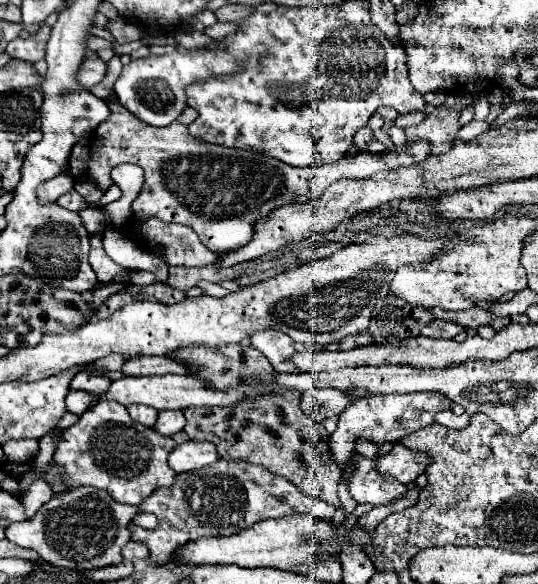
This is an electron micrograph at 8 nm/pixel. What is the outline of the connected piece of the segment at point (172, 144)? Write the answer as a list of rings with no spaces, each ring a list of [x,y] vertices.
[[[116,98],[106,100],[106,104],[110,108],[110,118],[94,132],[88,178],[106,190],[112,184],[110,170],[114,166],[122,162],[142,166],[144,186],[132,202],[134,220],[158,216],[166,222],[188,224],[194,232],[198,232],[202,244],[216,254],[246,246],[254,236],[254,222],[266,218],[274,208],[294,204],[296,200],[317,200],[334,180],[366,179],[379,171],[422,162],[432,148],[428,140],[408,140],[406,146],[380,155],[359,151],[334,164],[294,167],[254,150],[226,148],[192,138],[188,134],[188,124],[196,116],[192,108],[186,108],[186,112],[182,112],[182,116],[166,128],[150,128],[136,116],[130,116]]]

